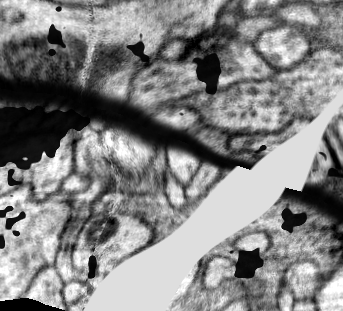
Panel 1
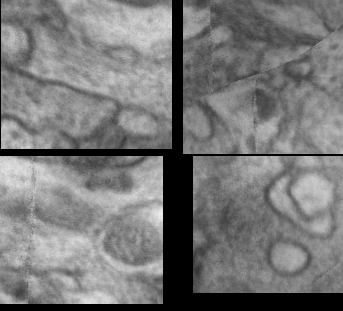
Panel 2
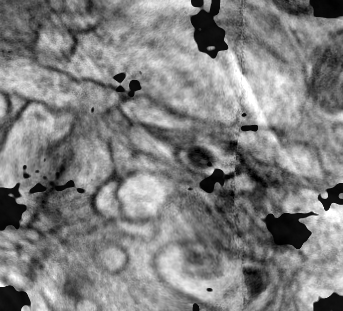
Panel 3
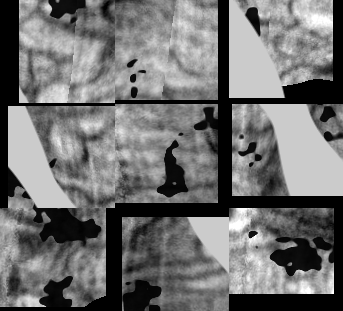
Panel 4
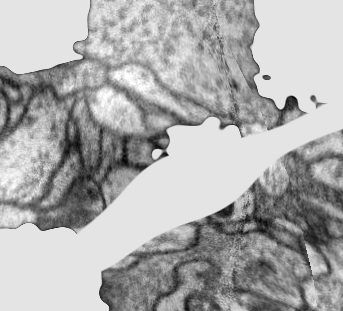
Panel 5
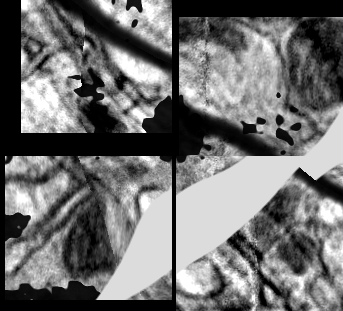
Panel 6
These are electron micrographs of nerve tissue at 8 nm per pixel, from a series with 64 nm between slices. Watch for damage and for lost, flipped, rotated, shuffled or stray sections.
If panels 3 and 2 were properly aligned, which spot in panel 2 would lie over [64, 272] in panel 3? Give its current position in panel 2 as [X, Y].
[228, 275]

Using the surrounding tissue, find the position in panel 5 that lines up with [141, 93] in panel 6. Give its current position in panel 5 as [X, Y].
[115, 145]

